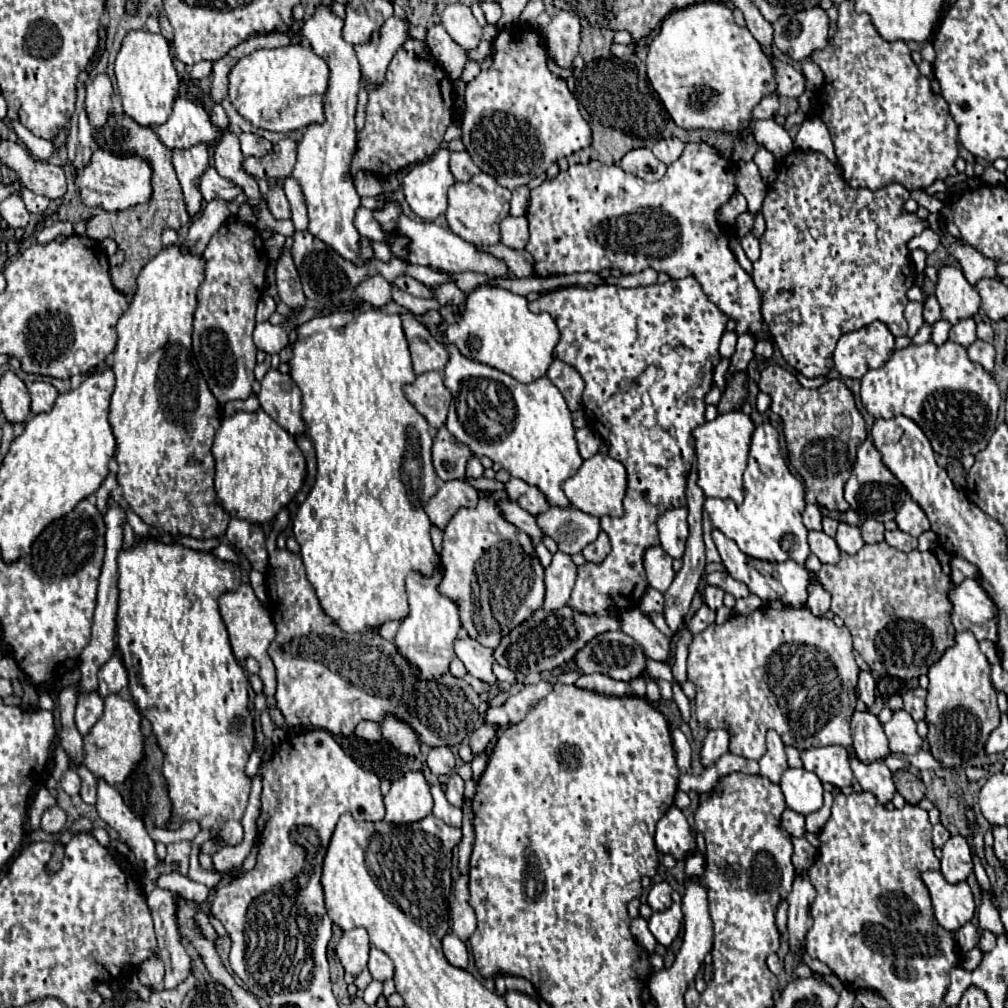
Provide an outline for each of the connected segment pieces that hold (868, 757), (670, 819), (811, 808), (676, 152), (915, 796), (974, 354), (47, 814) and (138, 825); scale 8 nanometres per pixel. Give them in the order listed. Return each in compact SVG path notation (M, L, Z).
M855 712L851 718L851 734L853 734L855 754L861 762L871 764L875 760L885 760L891 754L883 726L873 714Z
M673 806L659 822L655 832L655 846L661 854L671 854L681 860L685 854L695 850L695 840L691 836L689 824L683 812Z
M787 768L779 786L787 806L799 814L811 814L823 806L821 780L805 768Z
M669 138L669 140L659 140L653 146L653 154L663 162L663 164L673 164L683 152L683 142L677 138Z
M899 770L899 772L893 774L893 782L895 782L897 792L905 798L907 804L917 806L923 800L923 796L925 796L925 784L921 782L919 776L913 776L907 770Z
M975 340L971 346L967 346L967 354L973 362L981 364L987 372L993 370L993 362L995 362L995 350L991 344L983 342L983 340Z
M59 806L47 808L41 817L41 829L45 830L45 832L57 834L65 826L65 820L67 820L67 816L65 816L65 812Z
M97 778L97 812L113 830L119 832L121 840L129 844L137 862L145 868L153 868L159 860L155 858L155 844L149 838L143 822L133 816L121 794L109 786L103 778Z

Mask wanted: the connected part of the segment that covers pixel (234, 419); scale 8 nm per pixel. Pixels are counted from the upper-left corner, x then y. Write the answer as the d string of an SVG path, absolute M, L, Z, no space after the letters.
M263 410L237 412L223 418L215 434L213 456L219 502L231 516L249 522L263 524L271 520L287 502L291 502L305 478L305 458L295 438Z

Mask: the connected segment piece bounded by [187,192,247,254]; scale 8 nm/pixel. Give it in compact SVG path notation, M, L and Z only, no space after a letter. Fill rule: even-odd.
M239 192L233 202L225 202L225 200L221 200L221 198L211 200L211 202L205 206L203 214L197 218L197 222L193 222L193 224L189 226L187 244L189 244L197 254L201 254L201 252L205 250L205 246L209 244L209 238L219 230L219 226L225 224L225 220L227 220L229 216L235 216L243 204L247 204L245 192Z

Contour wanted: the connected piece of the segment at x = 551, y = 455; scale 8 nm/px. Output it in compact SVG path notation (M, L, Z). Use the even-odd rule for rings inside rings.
M445 340L443 344L451 352L451 360L443 370L443 380L453 394L445 422L447 430L459 442L465 442L477 456L489 456L509 470L511 476L537 486L551 506L569 506L561 482L577 474L583 458L577 452L571 412L559 388L547 376L531 384L521 384L505 372L467 360Z

